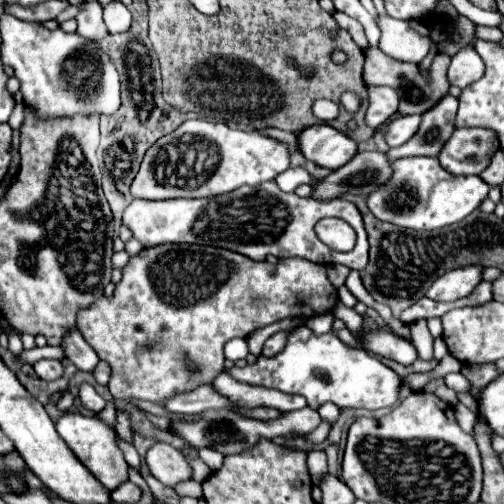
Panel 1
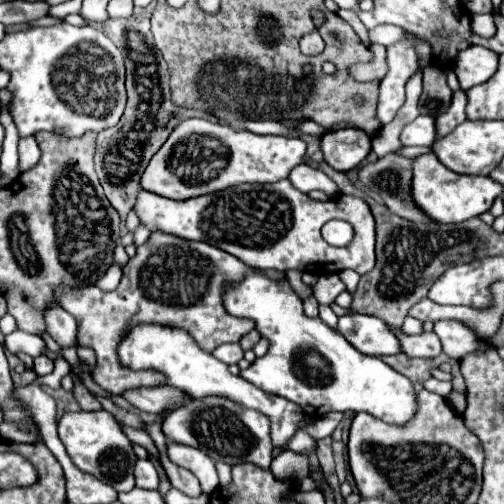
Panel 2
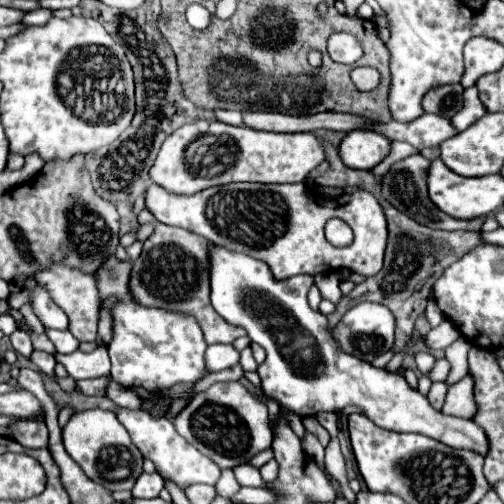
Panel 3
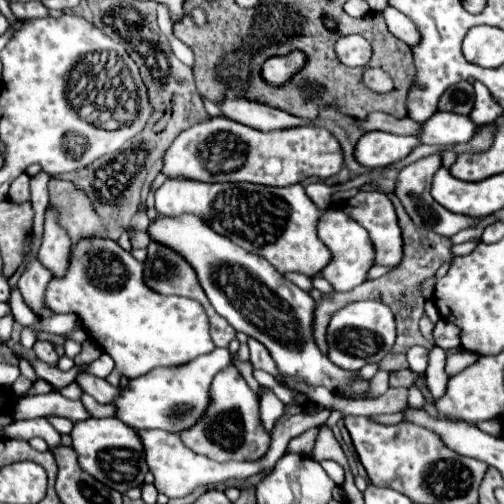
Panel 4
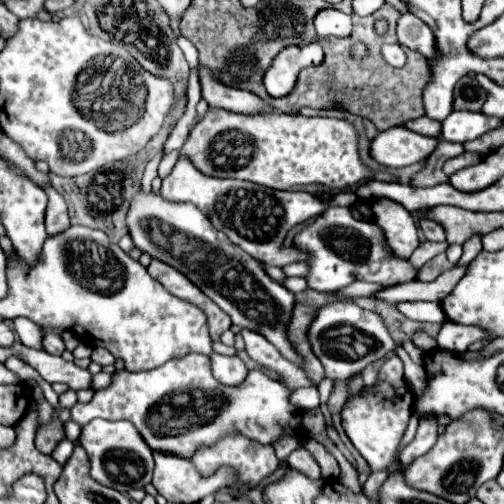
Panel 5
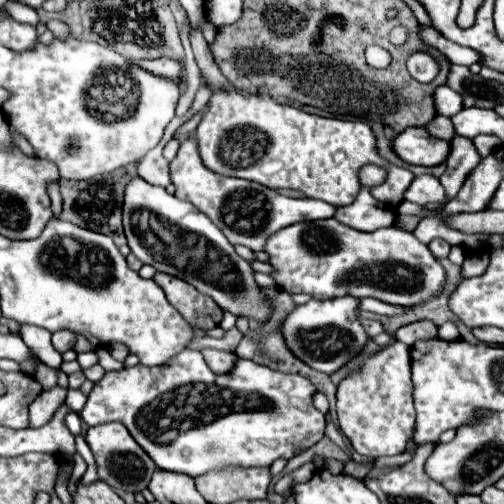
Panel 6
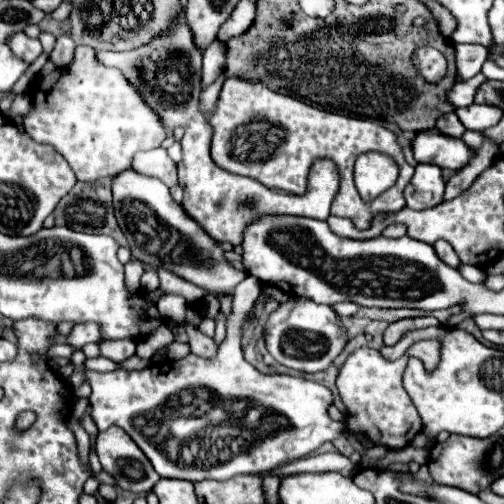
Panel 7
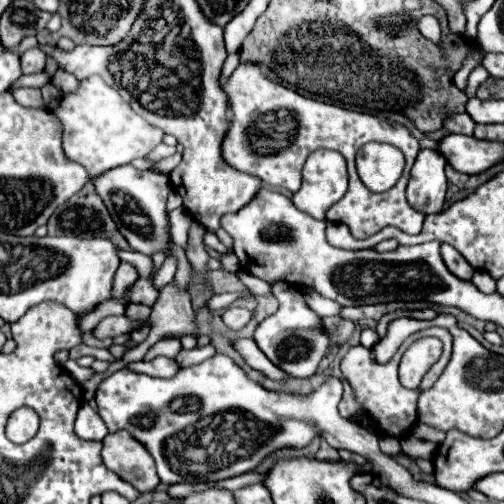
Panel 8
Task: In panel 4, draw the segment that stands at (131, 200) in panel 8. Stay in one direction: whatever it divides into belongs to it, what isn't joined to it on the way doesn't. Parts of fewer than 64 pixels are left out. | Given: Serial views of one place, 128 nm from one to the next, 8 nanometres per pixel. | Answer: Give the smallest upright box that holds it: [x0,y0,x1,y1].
[148,214,368,396]

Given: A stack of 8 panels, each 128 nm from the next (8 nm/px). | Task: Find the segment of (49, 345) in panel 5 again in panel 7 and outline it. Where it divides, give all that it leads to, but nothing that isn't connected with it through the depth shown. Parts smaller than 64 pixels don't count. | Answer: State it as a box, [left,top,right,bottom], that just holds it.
[68,324,100,348]

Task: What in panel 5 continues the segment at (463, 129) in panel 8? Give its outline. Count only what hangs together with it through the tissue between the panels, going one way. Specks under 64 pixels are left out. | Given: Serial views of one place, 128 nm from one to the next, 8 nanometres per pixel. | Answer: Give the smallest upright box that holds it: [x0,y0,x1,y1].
[408,116,440,138]

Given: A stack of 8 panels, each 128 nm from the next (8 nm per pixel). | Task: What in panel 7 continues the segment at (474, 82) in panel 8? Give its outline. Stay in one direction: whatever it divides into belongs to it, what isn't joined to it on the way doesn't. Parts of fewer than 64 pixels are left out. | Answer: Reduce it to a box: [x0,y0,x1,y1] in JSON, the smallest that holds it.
[450,81,481,108]

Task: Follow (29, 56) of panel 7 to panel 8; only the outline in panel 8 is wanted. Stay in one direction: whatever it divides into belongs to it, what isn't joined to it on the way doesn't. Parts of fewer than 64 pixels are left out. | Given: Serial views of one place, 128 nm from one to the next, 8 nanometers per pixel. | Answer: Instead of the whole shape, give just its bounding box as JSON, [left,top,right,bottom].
[22,48,46,74]

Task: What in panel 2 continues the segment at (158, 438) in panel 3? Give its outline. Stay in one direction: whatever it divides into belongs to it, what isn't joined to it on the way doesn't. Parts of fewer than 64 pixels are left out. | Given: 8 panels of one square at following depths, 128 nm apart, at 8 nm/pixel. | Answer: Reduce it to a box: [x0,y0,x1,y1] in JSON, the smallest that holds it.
[166,442,218,494]

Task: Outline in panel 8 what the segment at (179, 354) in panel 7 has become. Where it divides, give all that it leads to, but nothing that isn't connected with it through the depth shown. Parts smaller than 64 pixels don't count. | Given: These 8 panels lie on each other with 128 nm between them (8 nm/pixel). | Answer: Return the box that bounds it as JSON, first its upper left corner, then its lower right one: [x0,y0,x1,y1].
[144,338,180,361]

